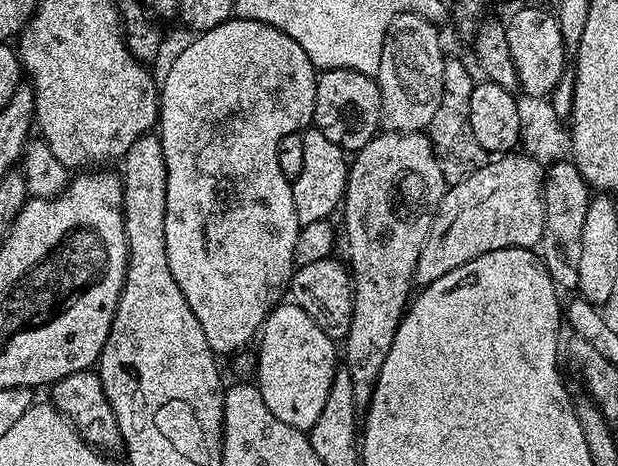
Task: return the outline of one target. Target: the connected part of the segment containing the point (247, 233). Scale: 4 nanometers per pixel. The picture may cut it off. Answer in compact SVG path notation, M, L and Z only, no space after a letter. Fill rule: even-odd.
M240 16L197 34L193 39L195 41L191 45L186 45L179 51L178 58L171 63L170 70L166 73L166 78L161 78L160 81L157 128L160 130L164 163L168 171L164 239L168 251L168 267L172 267L172 279L180 283L180 291L184 291L188 307L192 307L192 315L200 319L200 327L204 327L204 339L208 339L208 347L215 355L222 355L244 348L250 340L253 342L259 336L262 324L266 322L271 309L283 300L283 287L289 286L290 277L295 271L294 248L299 224L296 219L296 207L292 203L292 181L280 171L276 147L280 147L280 139L284 139L284 135L305 130L313 122L319 70L315 69L312 59L304 55L304 47L300 47L296 39L288 39L288 35L284 35L284 31L276 27L259 21L249 21Z

